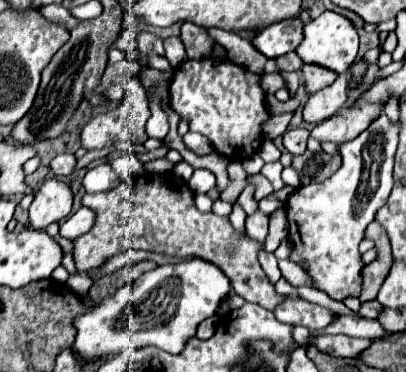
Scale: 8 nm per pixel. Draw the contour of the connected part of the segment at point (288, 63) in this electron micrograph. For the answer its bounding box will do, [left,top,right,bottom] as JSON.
[275,53,303,71]

